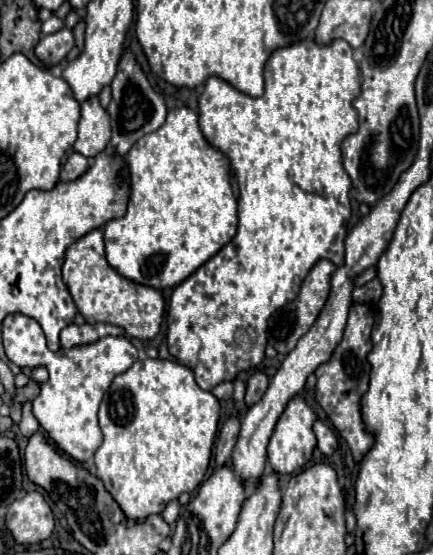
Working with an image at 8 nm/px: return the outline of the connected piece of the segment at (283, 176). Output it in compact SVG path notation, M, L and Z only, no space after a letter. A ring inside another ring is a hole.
M334 39L328 45L300 41L290 47L280 47L266 61L264 81L264 95L250 97L212 75L206 79L198 99L200 129L210 145L228 155L240 185L238 233L174 289L166 314L166 343L172 357L184 361L184 365L192 365L196 383L208 391L222 381L232 381L240 371L248 371L264 359L268 317L296 299L304 277L316 261L330 259L338 267L344 265L346 221L350 219L350 177L342 165L340 143L358 129L358 113L352 101L360 95L360 69L352 57L352 47L344 39ZM238 329L244 329L250 337L248 351L234 341Z

